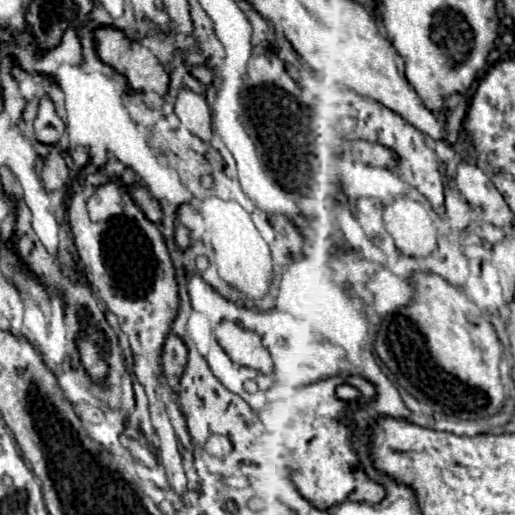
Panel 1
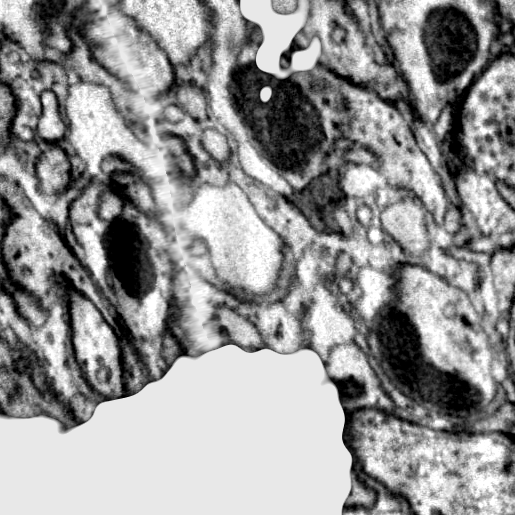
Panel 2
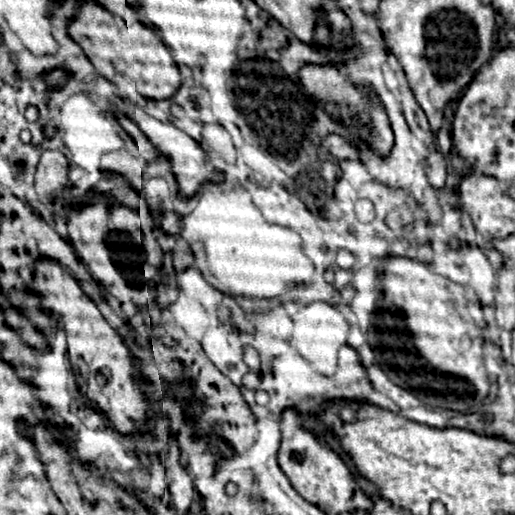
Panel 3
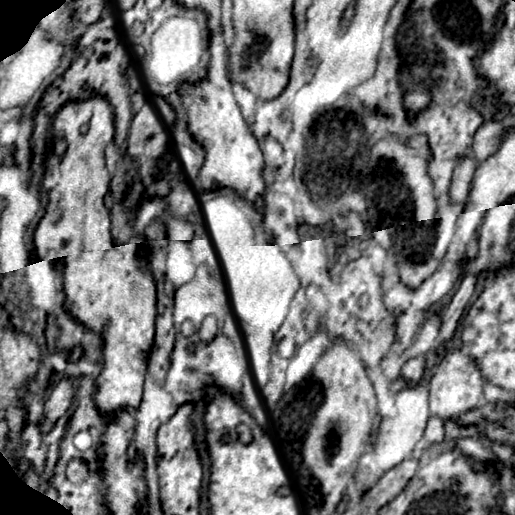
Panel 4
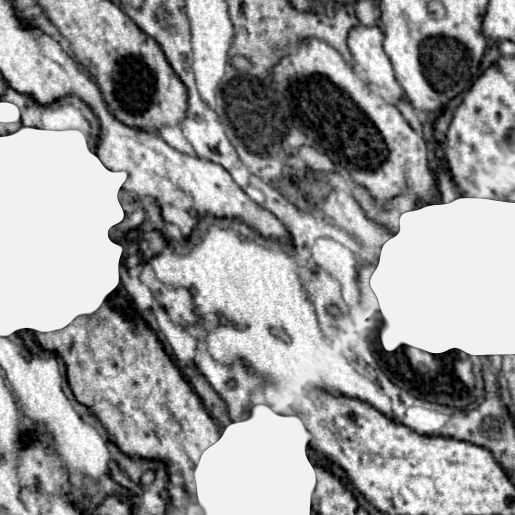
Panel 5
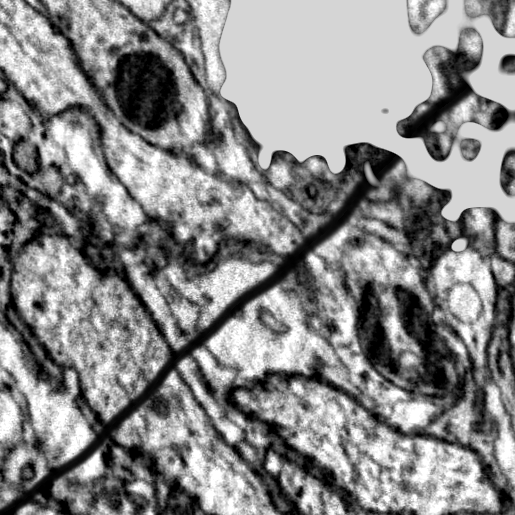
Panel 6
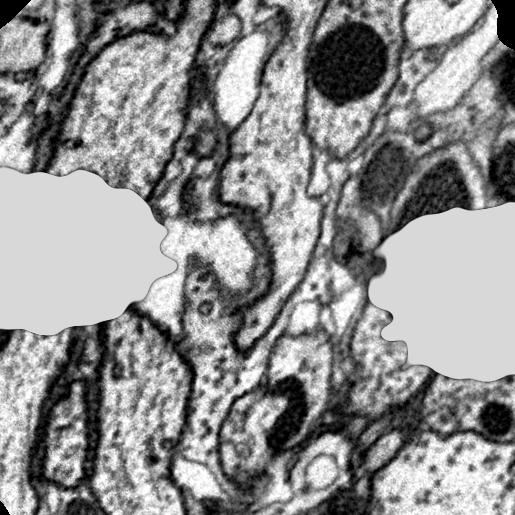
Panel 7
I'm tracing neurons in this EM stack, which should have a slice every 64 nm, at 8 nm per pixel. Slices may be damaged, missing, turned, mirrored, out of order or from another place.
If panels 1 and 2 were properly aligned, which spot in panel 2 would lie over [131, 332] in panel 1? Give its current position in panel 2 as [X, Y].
[134, 332]

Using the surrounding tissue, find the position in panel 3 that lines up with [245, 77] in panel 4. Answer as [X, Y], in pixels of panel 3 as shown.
[147, 94]

